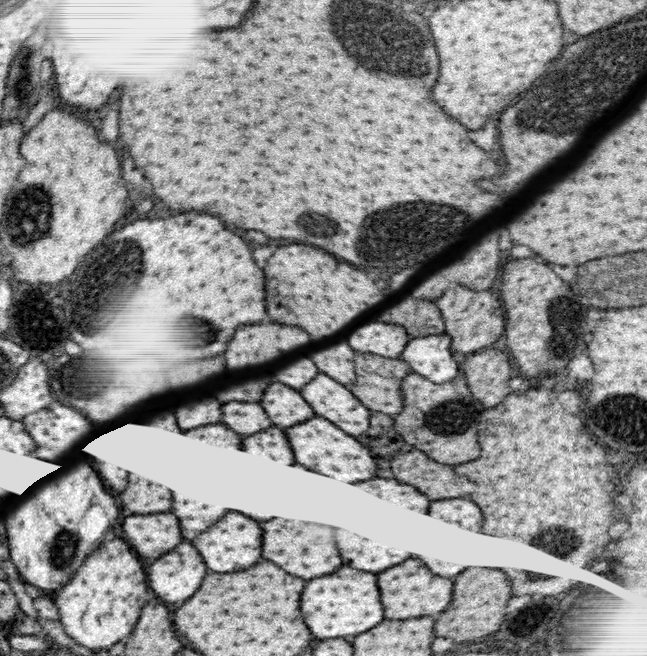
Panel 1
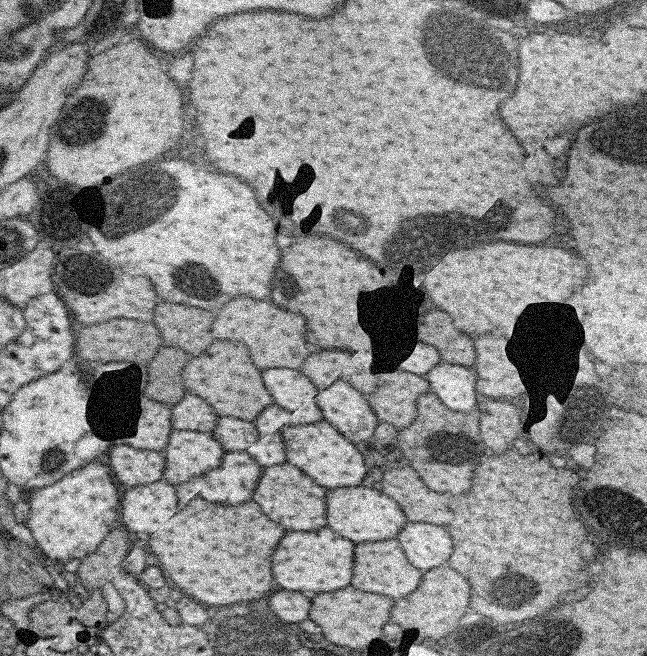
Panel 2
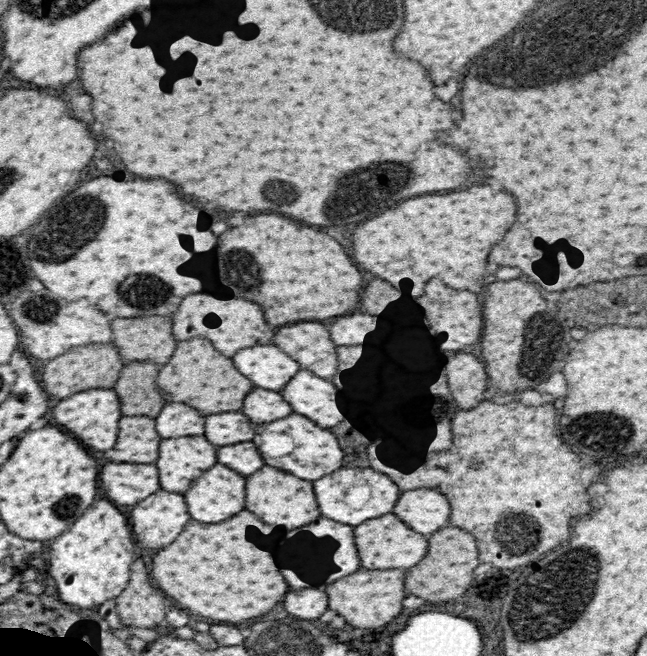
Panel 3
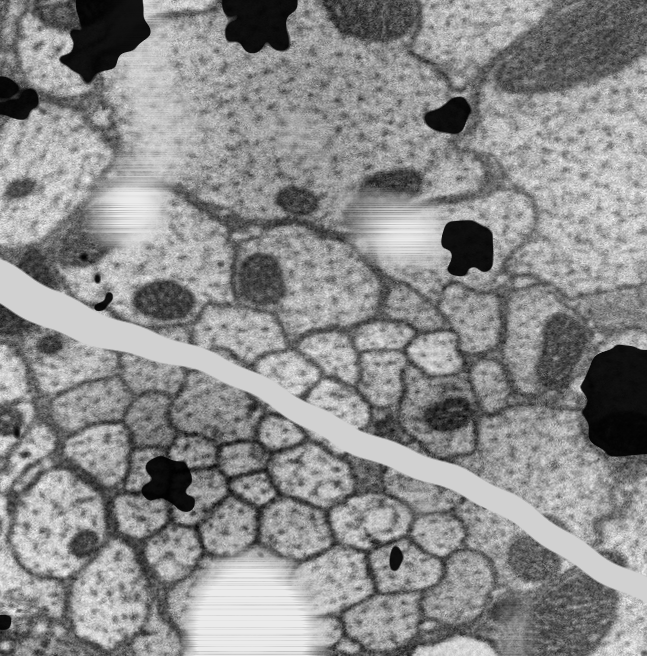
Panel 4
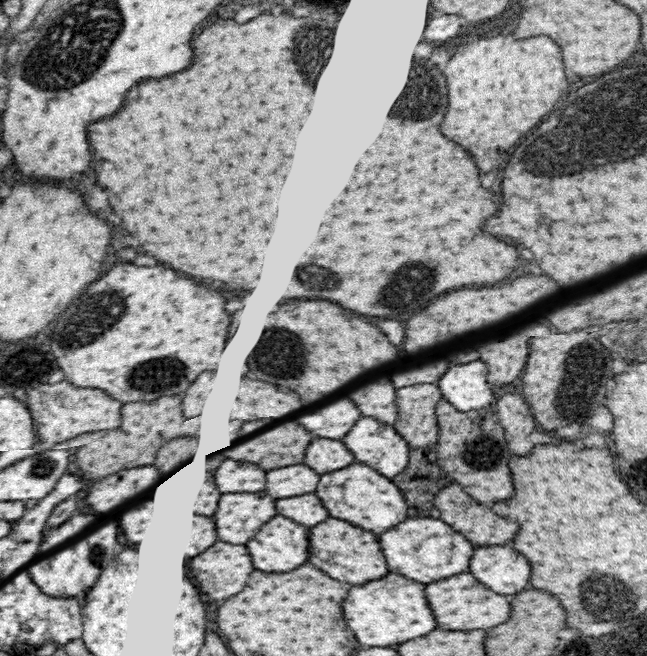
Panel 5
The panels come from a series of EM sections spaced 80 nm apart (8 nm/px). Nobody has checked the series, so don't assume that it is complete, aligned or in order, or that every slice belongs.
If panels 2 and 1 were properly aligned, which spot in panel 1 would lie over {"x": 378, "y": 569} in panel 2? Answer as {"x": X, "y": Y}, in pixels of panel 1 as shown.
{"x": 404, "y": 593}

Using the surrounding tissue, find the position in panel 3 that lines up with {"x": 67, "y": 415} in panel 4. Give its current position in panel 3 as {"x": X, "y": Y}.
{"x": 52, "y": 382}

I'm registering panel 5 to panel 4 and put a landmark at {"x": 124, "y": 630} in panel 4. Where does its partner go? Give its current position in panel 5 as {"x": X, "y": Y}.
{"x": 181, "y": 651}

